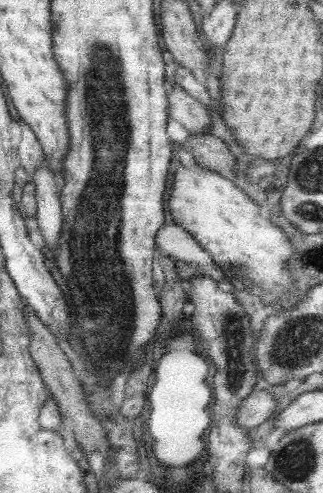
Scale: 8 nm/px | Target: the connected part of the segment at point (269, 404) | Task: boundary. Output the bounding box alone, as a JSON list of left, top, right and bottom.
[237,389,275,430]

